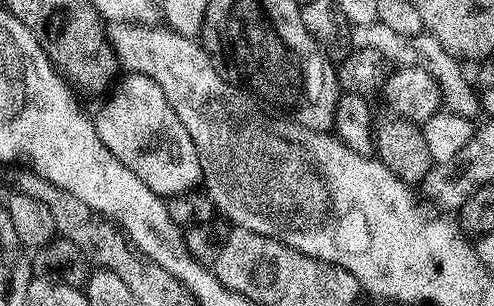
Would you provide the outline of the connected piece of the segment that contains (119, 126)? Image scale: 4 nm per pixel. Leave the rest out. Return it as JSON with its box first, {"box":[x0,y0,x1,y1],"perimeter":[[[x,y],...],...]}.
{"box":[95,74,203,197],"perimeter":[[[129,74],[124,78],[125,81],[122,79],[112,89],[110,100],[98,110],[97,116],[95,112],[97,133],[103,138],[103,146],[107,146],[131,174],[143,178],[159,197],[183,196],[194,191],[203,177],[199,154],[195,142],[191,142],[191,134],[187,134],[187,126],[179,122],[179,114],[175,114],[171,102],[167,102],[167,94],[163,94],[151,78],[143,74]]]}

